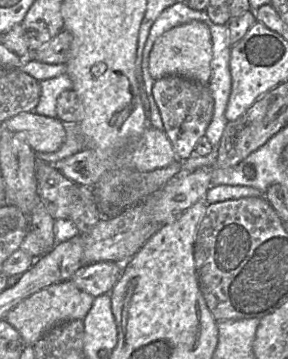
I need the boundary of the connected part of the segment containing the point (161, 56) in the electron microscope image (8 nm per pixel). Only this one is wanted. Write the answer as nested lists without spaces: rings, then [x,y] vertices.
[[[192,21],[172,28],[156,40],[149,57],[149,72],[154,80],[178,75],[209,85],[212,75],[211,61],[212,37],[210,29],[203,22]]]

